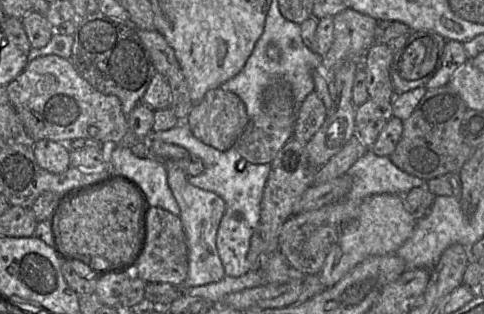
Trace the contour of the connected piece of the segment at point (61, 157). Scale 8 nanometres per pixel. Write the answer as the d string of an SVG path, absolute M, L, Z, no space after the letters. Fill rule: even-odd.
M39 140L34 143L34 155L38 165L44 170L60 174L70 168L70 147L66 143Z

